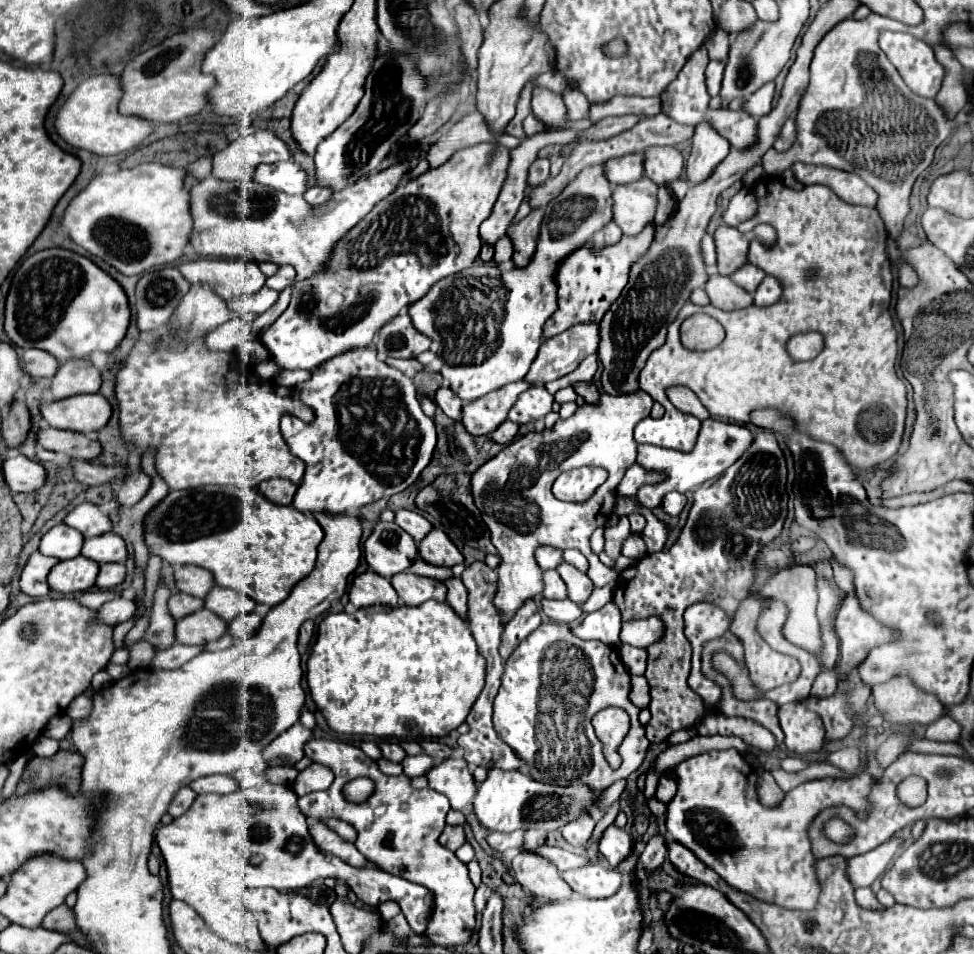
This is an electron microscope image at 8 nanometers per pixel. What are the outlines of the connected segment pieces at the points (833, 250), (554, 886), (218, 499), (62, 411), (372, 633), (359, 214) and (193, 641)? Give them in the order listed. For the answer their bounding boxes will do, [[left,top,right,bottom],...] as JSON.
[[634,175,908,469],[512,851,572,901],[146,485,324,605],[40,393,112,433],[306,603,486,739],[190,161,410,281],[176,609,228,645]]

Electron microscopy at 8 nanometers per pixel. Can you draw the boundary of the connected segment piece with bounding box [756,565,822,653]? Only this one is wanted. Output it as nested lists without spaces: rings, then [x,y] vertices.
[[[790,565],[786,569],[778,569],[756,593],[760,597],[770,597],[770,599],[778,599],[778,601],[784,601],[790,609],[790,615],[788,615],[788,621],[784,625],[784,635],[790,643],[798,645],[798,647],[804,647],[804,649],[810,649],[814,653],[818,653],[822,649],[822,643],[820,643],[820,635],[818,635],[818,621],[816,621],[816,573],[812,567],[808,565]]]

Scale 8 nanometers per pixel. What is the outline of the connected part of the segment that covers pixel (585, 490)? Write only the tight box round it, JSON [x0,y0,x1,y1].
[552,467,607,501]

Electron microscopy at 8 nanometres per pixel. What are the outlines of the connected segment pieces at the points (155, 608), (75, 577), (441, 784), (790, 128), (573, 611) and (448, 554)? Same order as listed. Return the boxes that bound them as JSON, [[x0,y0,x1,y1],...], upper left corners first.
[[144,581,174,651],[48,555,98,593],[426,757,476,811],[774,117,796,151],[542,599,584,623],[418,529,464,567]]

